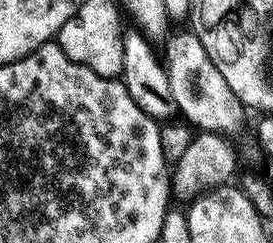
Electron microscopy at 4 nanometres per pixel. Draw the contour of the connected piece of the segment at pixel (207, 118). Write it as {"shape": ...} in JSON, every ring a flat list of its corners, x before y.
{"shape":[[186,31,182,34,173,33,165,43,165,70,168,71,171,92,174,95,177,111,186,118,195,129,203,132,216,132,223,136,241,130,246,116,245,103,230,89,230,84,222,77,222,72,214,67,214,62,207,56,202,42,196,34]]}

